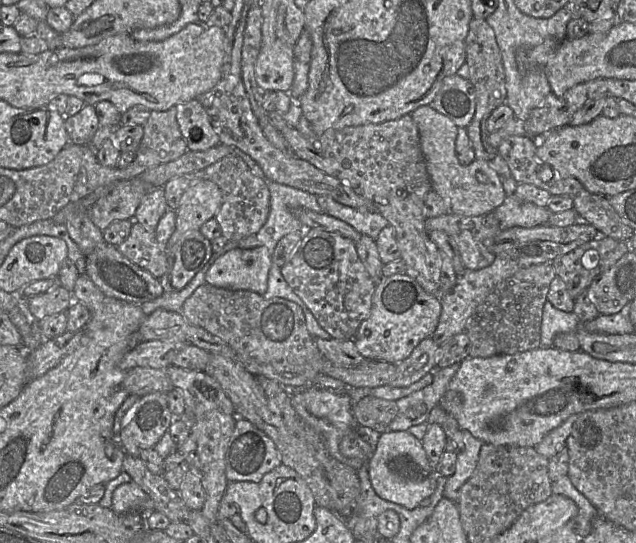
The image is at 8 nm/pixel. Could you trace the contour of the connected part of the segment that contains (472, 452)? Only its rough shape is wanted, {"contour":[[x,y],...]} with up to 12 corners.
{"contour":[[462,430],[464,449],[456,470],[447,477],[443,497],[456,501],[460,488],[474,473],[485,444]]}

